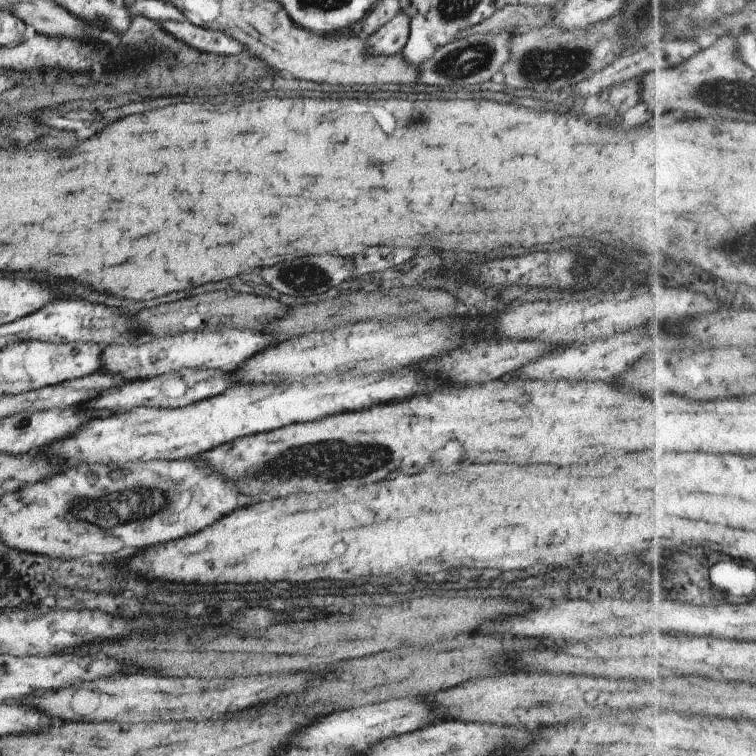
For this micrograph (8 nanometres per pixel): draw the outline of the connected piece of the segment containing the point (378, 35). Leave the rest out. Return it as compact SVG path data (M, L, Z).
M397 13L364 40L364 53L369 56L391 56L400 52L408 39L408 17Z

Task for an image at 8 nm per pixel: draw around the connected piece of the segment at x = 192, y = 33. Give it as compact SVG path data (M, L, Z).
M168 20L160 22L158 25L162 30L194 49L199 57L210 52L229 56L243 50L242 44L230 36L209 28L195 26L187 20Z

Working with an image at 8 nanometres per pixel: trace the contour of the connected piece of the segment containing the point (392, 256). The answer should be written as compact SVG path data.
M373 246L365 248L357 254L355 260L355 274L371 274L379 270L387 270L395 264L401 264L415 256L415 248L391 248L391 246Z

